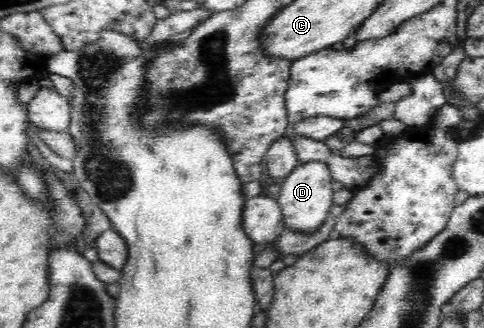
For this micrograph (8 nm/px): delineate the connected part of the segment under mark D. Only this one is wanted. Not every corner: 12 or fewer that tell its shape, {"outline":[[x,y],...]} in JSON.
{"outline":[[327,163],[284,177],[277,202],[286,230],[316,233],[332,207]]}

